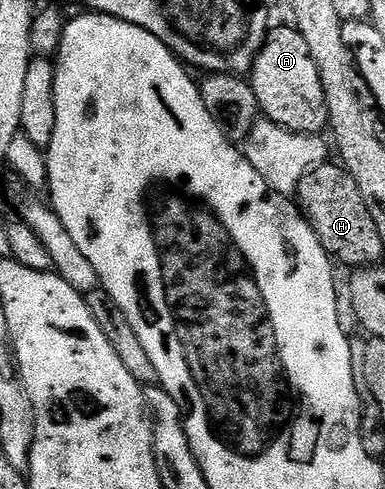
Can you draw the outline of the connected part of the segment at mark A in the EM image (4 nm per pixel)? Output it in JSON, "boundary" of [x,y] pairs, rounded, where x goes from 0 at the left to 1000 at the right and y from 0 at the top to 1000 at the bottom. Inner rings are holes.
{"boundary":[[[764,51],[696,59],[694,78],[647,145],[647,166],[691,247],[766,274],[836,276],[852,264],[844,180],[834,180],[834,155],[823,131],[813,131],[813,115],[803,115],[792,74],[782,74]]]}

